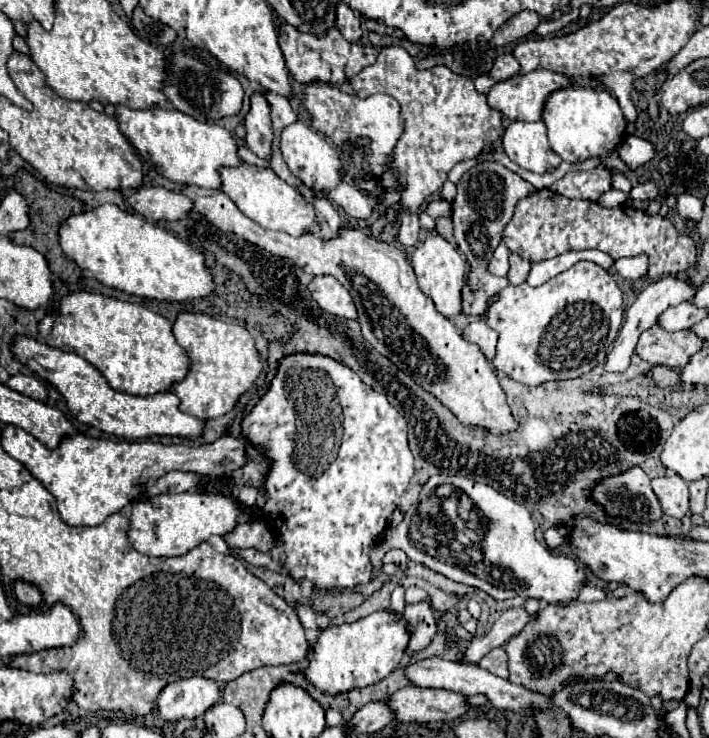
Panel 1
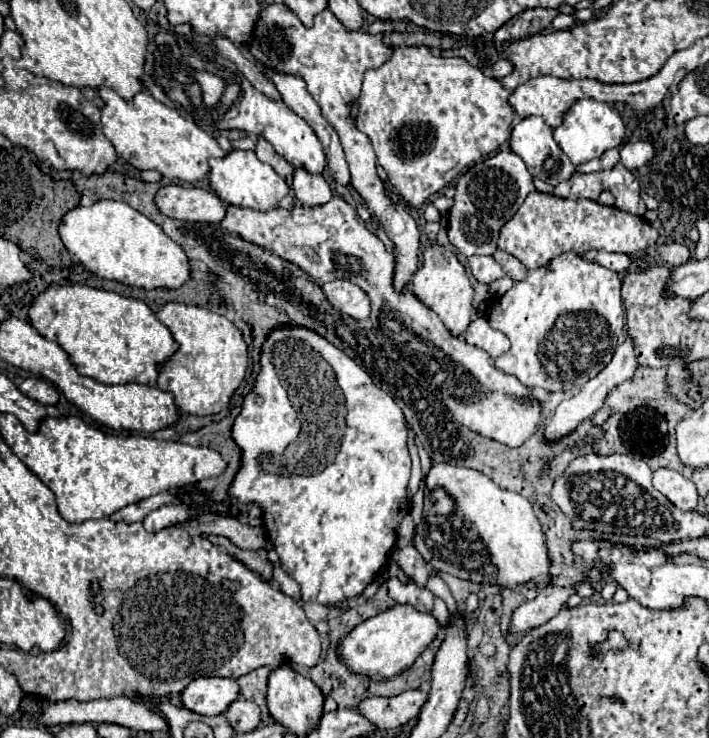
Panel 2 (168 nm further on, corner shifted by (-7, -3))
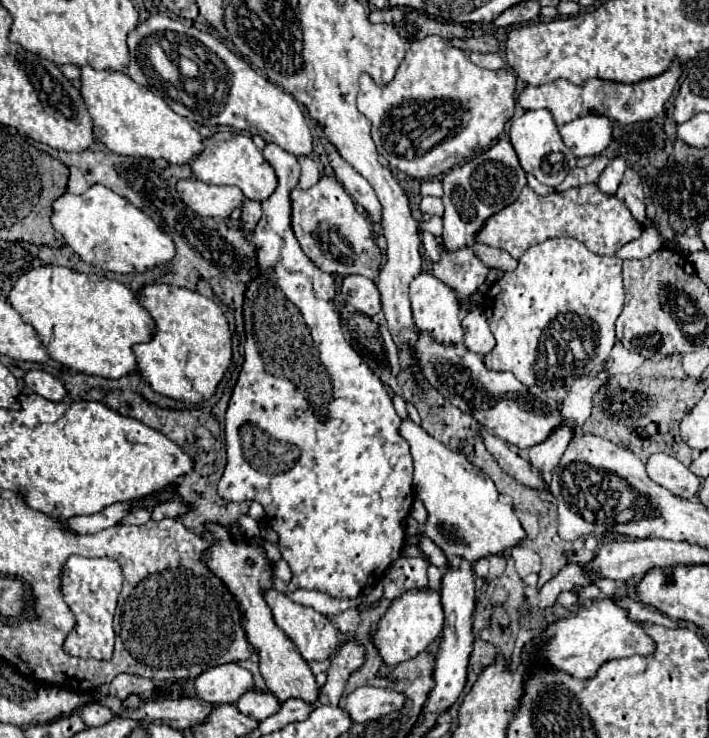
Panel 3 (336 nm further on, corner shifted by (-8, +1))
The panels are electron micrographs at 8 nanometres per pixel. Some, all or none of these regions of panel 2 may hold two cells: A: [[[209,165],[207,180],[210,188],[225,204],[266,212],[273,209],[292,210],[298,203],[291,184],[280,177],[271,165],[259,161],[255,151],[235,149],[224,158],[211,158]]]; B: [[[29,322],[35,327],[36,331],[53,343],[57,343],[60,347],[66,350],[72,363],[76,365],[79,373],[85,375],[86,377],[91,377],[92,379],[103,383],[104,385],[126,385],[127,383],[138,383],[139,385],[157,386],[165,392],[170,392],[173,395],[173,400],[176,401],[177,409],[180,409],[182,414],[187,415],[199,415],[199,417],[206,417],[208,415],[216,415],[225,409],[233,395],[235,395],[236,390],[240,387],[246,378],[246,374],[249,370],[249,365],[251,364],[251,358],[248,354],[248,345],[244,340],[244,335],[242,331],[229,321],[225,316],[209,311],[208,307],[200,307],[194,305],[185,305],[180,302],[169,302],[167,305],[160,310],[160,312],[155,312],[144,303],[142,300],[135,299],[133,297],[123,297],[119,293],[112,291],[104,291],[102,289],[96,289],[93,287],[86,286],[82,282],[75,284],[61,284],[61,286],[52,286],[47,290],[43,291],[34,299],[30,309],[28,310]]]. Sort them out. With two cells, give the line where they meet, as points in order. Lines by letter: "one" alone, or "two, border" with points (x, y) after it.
A: one
B: two, border (157, 312), (157, 318), (169, 330), (177, 344), (175, 351), (159, 369), (157, 385)

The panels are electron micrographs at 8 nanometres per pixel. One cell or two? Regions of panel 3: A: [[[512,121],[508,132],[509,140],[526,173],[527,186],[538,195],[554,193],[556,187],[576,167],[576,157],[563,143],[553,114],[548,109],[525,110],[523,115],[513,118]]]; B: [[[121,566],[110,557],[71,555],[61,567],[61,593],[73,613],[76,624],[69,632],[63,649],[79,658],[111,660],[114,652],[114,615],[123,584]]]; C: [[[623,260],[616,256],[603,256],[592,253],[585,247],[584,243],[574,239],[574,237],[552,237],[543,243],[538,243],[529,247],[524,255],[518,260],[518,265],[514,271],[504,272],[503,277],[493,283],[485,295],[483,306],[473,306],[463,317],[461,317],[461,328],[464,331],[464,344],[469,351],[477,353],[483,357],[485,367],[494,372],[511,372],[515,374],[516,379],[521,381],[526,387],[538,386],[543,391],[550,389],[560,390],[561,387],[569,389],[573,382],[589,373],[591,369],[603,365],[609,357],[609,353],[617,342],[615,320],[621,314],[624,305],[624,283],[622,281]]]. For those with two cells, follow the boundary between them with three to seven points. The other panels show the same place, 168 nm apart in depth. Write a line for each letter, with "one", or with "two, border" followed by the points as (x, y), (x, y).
A: two, border (526, 174), (530, 172), (540, 182), (555, 188)
B: one
C: two, border (483, 306), (483, 314), (495, 344), (482, 356)

